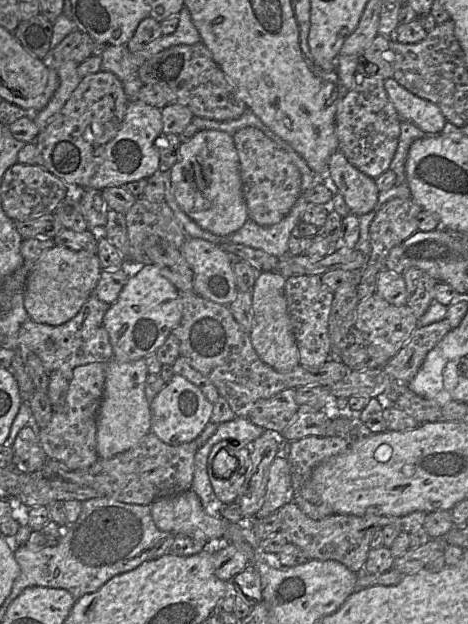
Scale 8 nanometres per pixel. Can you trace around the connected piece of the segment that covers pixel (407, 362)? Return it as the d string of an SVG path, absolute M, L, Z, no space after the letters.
M447 318L424 327L417 327L405 346L383 369L397 382L407 385L420 370L427 354L451 330Z

